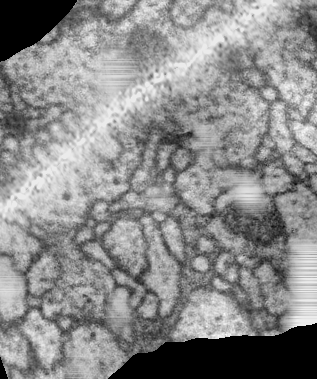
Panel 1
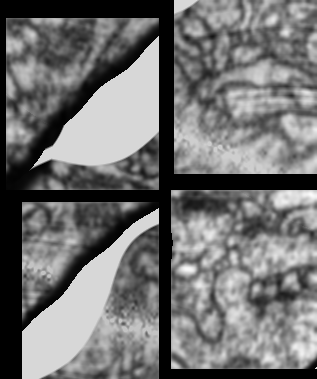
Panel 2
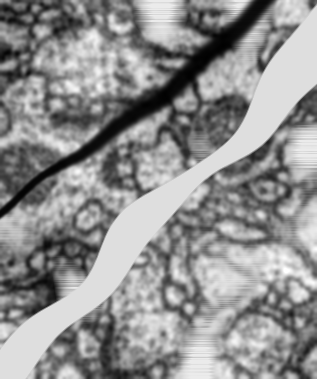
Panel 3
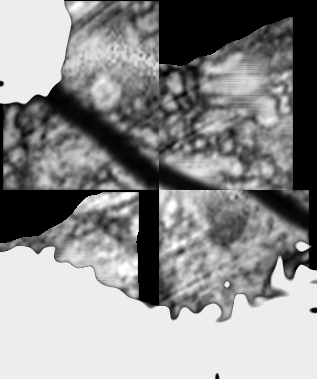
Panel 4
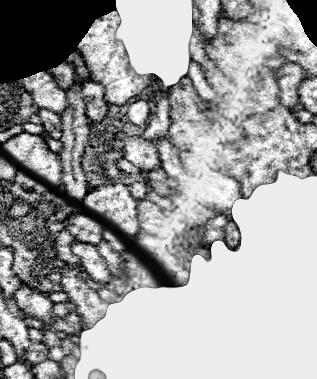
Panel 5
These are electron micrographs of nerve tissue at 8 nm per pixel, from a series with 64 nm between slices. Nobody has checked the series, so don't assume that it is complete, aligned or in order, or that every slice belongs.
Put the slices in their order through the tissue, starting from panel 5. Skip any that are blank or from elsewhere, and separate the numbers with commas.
5, 4, 2, 1, 3

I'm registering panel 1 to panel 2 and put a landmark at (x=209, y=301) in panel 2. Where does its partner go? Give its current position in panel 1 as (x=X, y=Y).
(x=205, y=9)

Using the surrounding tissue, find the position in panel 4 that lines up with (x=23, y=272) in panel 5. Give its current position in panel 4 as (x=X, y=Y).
(x=241, y=124)

